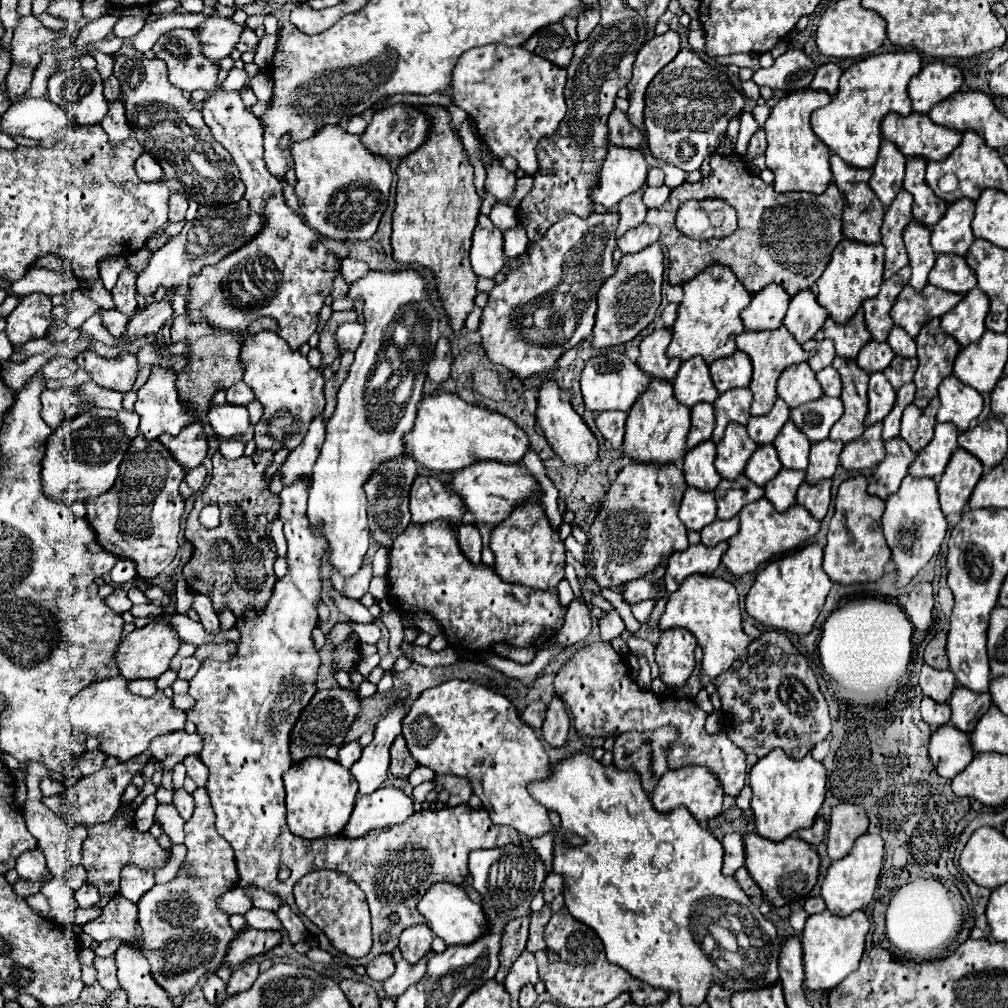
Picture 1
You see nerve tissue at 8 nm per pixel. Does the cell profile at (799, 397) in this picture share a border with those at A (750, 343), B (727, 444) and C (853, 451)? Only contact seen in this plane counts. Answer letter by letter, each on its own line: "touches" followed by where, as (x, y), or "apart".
A: touches (782, 371)
B: apart
C: apart

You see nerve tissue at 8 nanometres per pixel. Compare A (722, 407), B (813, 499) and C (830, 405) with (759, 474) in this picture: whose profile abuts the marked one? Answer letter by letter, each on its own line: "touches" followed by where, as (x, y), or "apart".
A: apart
B: apart
C: apart

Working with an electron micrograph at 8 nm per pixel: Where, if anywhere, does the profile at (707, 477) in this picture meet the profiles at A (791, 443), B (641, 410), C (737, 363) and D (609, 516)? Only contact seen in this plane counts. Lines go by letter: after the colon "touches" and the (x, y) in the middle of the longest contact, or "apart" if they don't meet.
A: apart
B: touches (683, 456)
C: apart
D: touches (683, 476)

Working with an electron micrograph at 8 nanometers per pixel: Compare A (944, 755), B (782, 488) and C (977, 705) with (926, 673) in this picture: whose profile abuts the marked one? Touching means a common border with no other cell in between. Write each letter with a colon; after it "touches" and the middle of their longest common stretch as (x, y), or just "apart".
A: apart
B: apart
C: touches (951, 693)

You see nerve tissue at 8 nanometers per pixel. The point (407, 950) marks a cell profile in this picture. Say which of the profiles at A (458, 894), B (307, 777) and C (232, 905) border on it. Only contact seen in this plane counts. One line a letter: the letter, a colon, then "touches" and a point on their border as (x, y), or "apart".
A: touches (431, 929)
B: apart
C: apart

